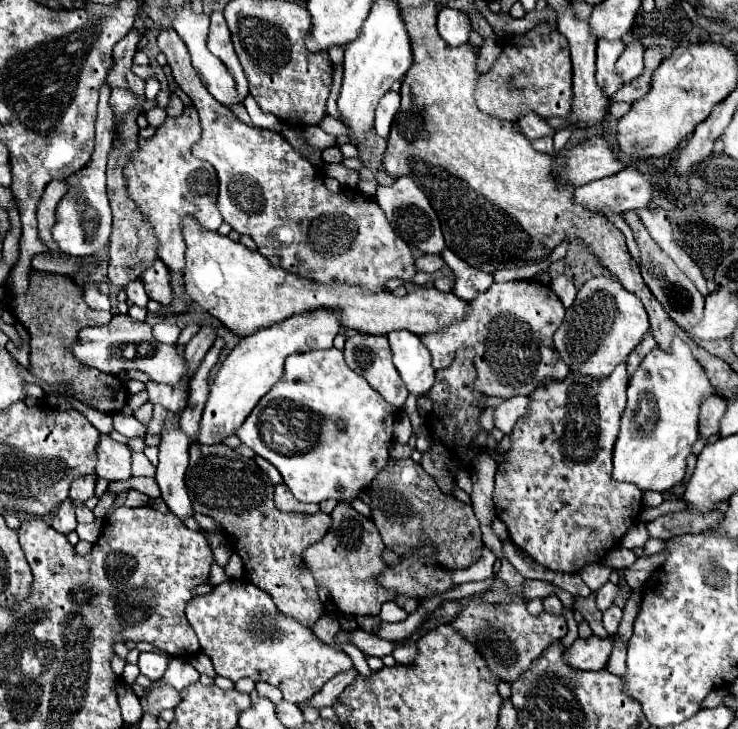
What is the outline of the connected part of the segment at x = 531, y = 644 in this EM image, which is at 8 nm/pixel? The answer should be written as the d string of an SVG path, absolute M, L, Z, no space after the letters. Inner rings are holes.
M502 560L502 568L496 576L498 576L498 580L502 580L502 584L512 594L512 602L490 604L490 602L474 598L462 606L460 614L450 624L456 632L464 634L466 640L476 644L476 648L482 654L482 658L486 660L490 672L500 676L504 682L512 684L530 668L530 664L538 656L544 654L544 650L550 644L560 642L566 636L566 620L560 616L554 618L548 612L542 612L538 616L532 616L528 612L526 600L520 596L520 586L524 582L524 576L508 560Z

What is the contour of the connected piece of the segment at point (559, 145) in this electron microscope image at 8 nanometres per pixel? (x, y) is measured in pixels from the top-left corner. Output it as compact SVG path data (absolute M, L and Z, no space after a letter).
M564 128L560 131L556 131L553 137L554 150L556 153L565 148L565 145L570 139L571 135L572 130L570 128Z

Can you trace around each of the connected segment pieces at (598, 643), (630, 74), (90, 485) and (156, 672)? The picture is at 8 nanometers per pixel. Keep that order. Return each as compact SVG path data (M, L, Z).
M590 636L588 640L578 638L566 652L564 660L576 670L602 670L612 652L612 638Z
M638 40L626 44L626 50L622 52L622 56L618 58L618 64L616 64L622 84L628 84L630 80L636 80L642 74L642 70L644 70L642 54L644 54L644 46Z
M84 476L80 480L74 480L74 484L70 486L70 500L74 500L76 504L84 504L90 496L94 496L94 482L96 476Z
M142 652L140 658L138 658L138 668L144 676L148 676L152 682L154 680L160 680L166 666L168 666L168 658L162 656L162 654L156 654L156 652Z

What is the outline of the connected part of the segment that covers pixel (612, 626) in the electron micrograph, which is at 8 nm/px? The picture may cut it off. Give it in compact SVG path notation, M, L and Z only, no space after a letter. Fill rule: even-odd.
M614 604L614 606L610 606L610 608L604 612L604 628L608 630L608 634L610 634L610 636L614 636L614 634L616 634L620 620L622 620L622 608L618 608L616 604Z

